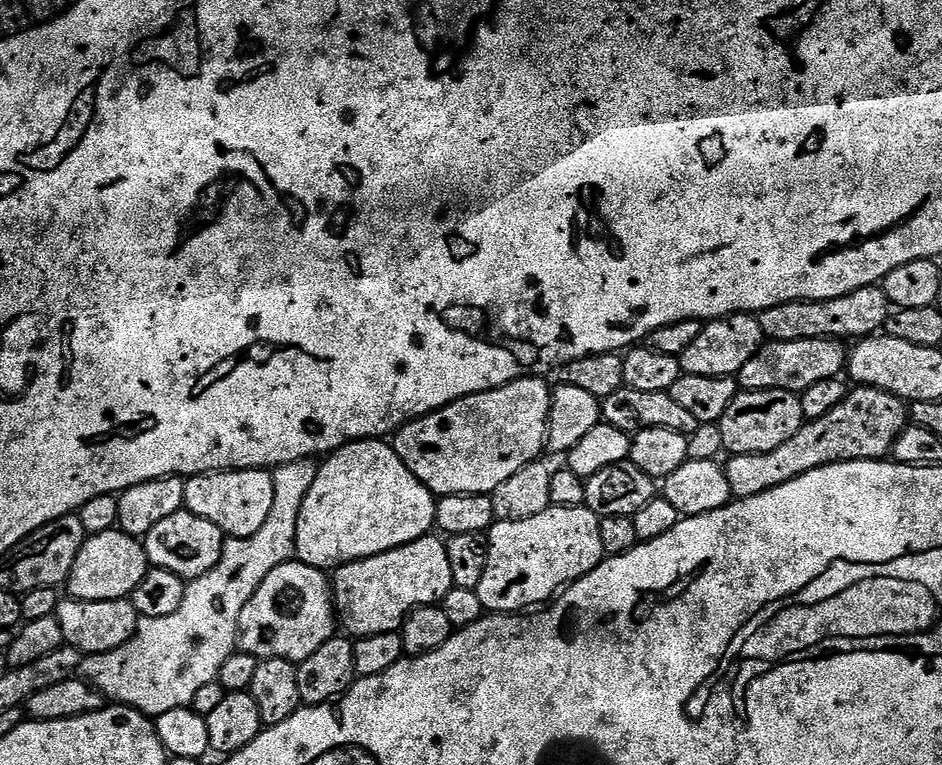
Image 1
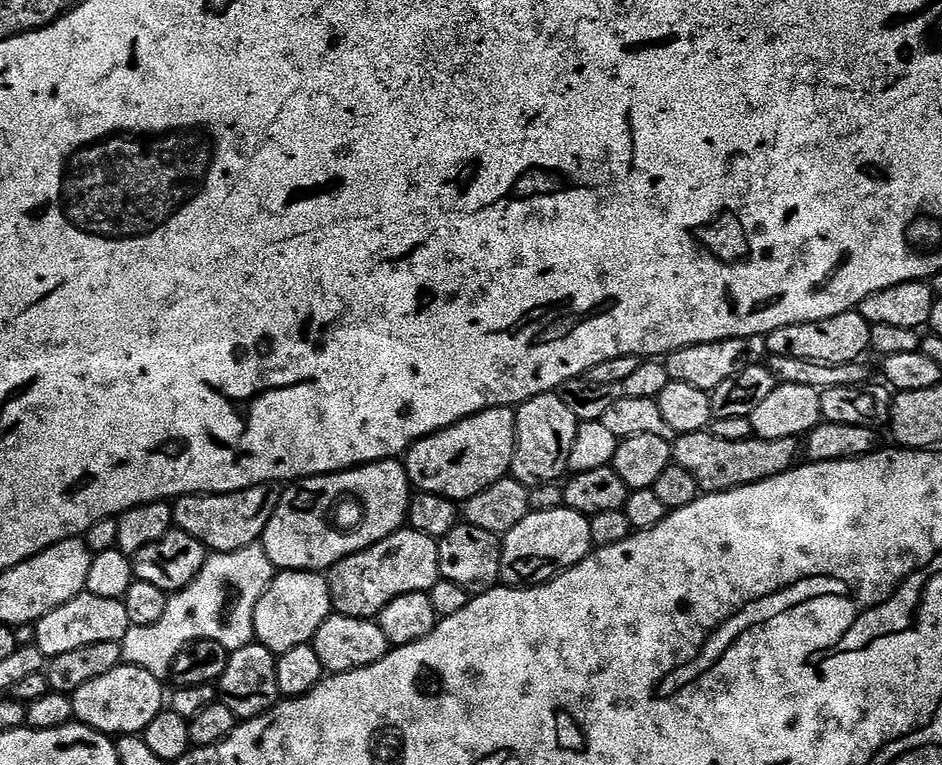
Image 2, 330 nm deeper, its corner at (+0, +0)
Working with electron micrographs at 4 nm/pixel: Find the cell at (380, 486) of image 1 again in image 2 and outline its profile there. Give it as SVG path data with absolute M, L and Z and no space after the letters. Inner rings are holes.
M396 458L375 460L373 464L331 472L329 476L307 476L305 480L289 483L281 491L278 510L274 510L274 518L270 518L262 537L264 549L278 570L320 572L333 568L342 558L366 550L390 534L401 531L405 527L413 495L408 469Z

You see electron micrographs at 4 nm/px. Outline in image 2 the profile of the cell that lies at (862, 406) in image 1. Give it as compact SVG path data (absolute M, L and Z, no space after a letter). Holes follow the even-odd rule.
M710 430L681 432L671 441L671 445L672 463L682 466L682 470L687 470L704 494L729 492L731 488L741 488L747 484L757 484L774 478L797 467L796 455L799 457L802 452L801 441L797 438L753 438L726 442L726 438L718 438Z

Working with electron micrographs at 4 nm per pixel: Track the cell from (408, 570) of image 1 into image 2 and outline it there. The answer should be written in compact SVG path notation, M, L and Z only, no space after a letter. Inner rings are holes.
M401 530L361 552L342 558L327 569L328 589L335 615L371 620L402 594L431 592L442 579L438 566L438 543L431 536Z

